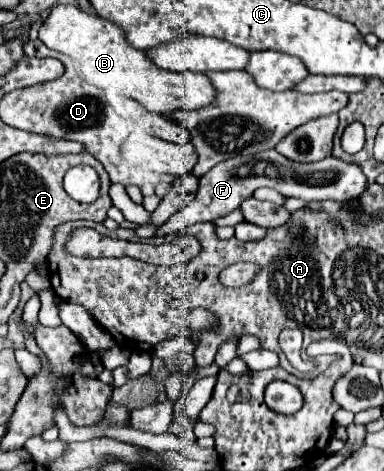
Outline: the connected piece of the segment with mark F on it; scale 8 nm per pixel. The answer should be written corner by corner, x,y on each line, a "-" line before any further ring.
262,151
248,157
234,157
224,163
212,167
206,175
200,177
200,187
194,201
186,203
180,211
176,211
158,231
156,237
166,237
170,233
182,233
186,227
202,221
214,221
222,215
232,213
240,207
240,203
254,195
256,189
270,187
282,193
284,197
298,197
306,203
310,201
356,201
368,187
368,179
362,173
360,165
346,163
342,159
326,157
316,163
294,163
278,151

